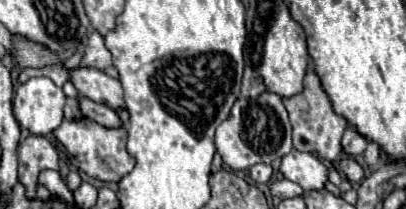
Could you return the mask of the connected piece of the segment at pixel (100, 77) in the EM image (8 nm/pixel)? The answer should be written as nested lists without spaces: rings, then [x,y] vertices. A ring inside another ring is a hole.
[[[77,66],[69,70],[71,74],[71,82],[73,86],[79,90],[81,96],[105,104],[113,110],[125,106],[123,104],[123,88],[121,82],[107,76],[103,70],[99,68],[87,68],[87,66]]]

